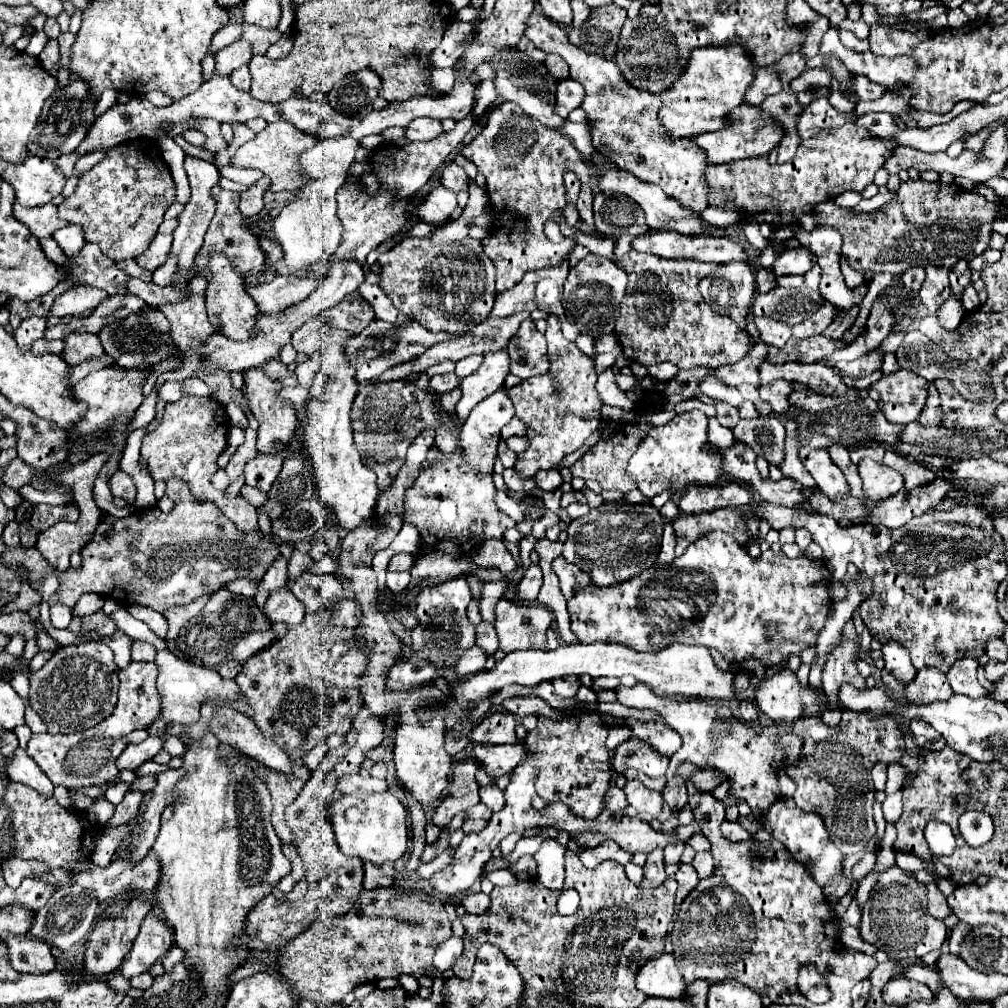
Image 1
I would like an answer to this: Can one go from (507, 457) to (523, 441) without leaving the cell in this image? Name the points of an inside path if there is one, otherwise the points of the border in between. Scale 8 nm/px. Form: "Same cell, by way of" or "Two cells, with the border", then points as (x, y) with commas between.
Two cells, with the border (504, 440), (508, 445), (508, 448), (510, 448), (510, 450), (513, 450), (517, 454)

